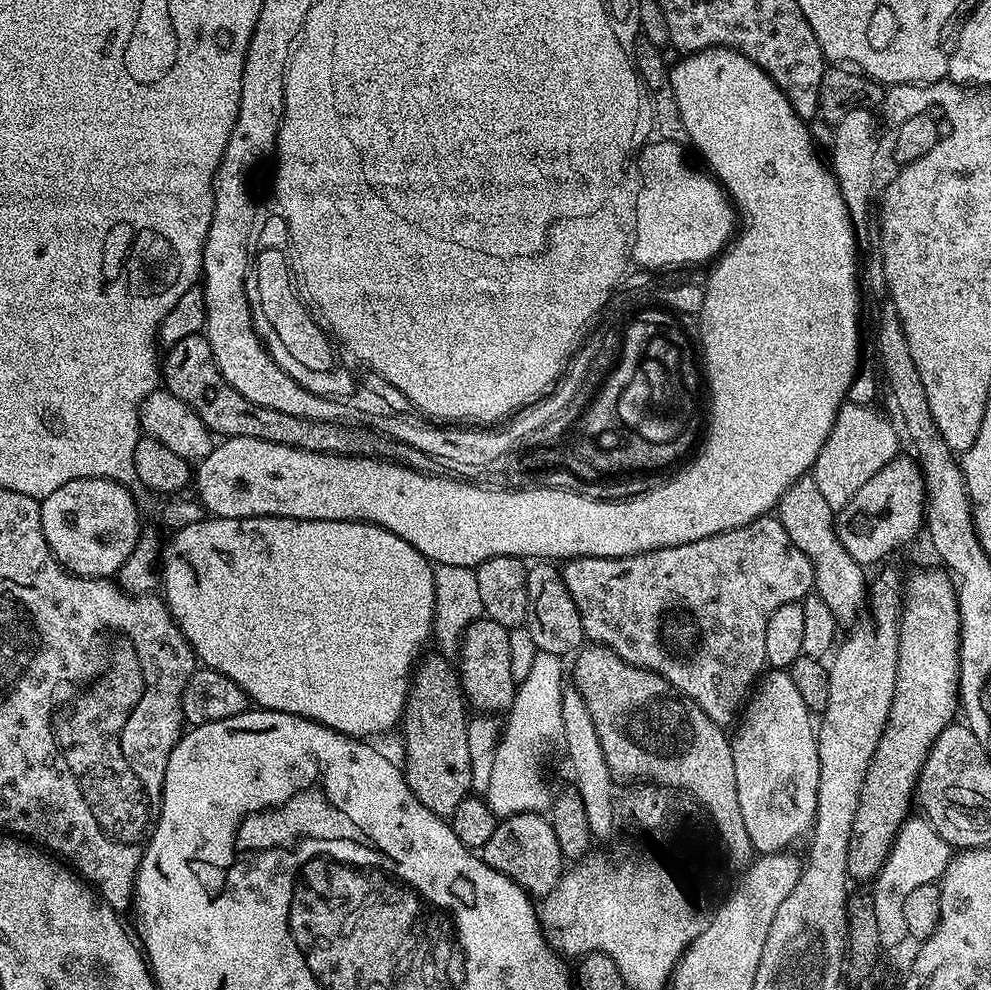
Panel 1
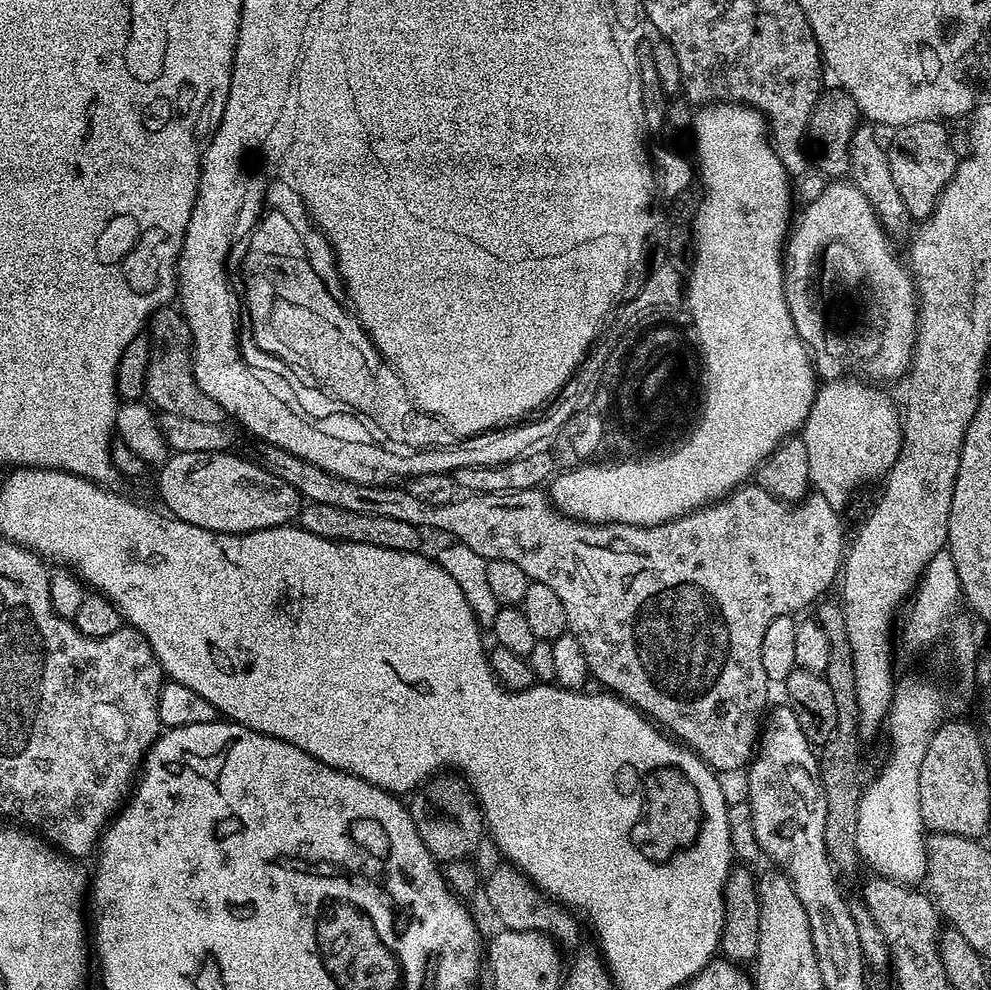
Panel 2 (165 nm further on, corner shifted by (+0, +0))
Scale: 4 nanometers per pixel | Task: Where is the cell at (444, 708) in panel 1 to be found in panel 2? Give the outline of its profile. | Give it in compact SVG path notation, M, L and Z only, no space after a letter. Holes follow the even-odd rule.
M448 775L433 776L410 796L410 811L418 838L426 842L426 850L430 850L430 854L440 862L469 859L486 834L484 813L476 801L476 795L459 775Z

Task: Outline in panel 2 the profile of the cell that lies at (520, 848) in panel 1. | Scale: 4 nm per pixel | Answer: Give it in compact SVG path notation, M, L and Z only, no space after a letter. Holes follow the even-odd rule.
M511 866L496 868L494 874L490 874L483 881L482 896L488 899L493 914L504 923L501 925L505 929L514 932L545 932L555 940L557 948L568 958L576 956L581 950L581 921L569 909L541 892L520 869Z

